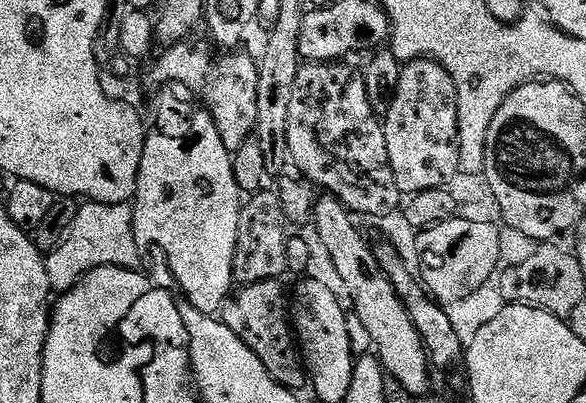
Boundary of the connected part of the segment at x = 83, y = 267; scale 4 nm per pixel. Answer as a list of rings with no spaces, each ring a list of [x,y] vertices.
[[[84,202],[63,243],[46,256],[52,292],[71,291],[83,276],[98,267],[138,268],[141,248],[135,240],[134,216],[127,203]]]

